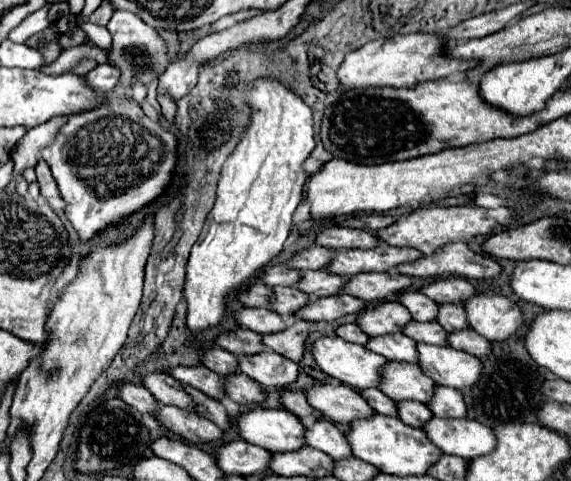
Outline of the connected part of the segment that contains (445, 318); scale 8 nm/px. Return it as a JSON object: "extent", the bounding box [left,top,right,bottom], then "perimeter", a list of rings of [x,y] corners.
{"extent":[437,305,471,333],"perimeter":[[[439,305],[437,321],[449,333],[463,331],[465,327],[471,327],[467,317],[465,317],[465,309],[461,305]]]}

